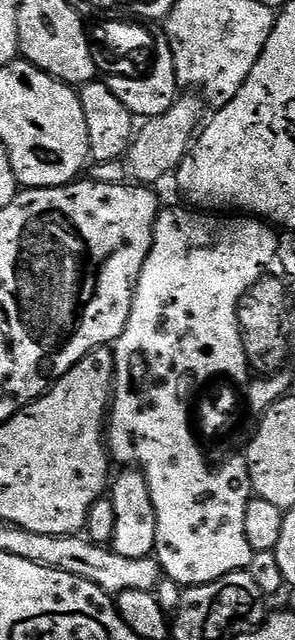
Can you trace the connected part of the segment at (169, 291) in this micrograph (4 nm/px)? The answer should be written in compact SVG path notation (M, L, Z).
M184 207L169 208L166 212L164 209L157 213L157 221L153 227L153 245L149 251L147 262L137 279L137 290L133 294L131 314L127 318L127 326L123 330L123 334L115 341L113 348L113 399L107 413L105 442L110 457L116 463L118 460L121 466L136 465L145 476L157 519L155 559L161 565L162 573L168 579L175 581L176 584L192 586L215 582L232 572L244 572L248 569L253 558L253 551L247 542L247 534L243 531L243 517L247 514L247 506L254 495L246 457L241 454L233 454L233 457L226 464L212 468L206 456L197 456L197 448L193 448L193 440L189 440L189 432L185 432L185 408L188 404L194 403L196 396L193 395L197 391L198 395L202 389L214 383L218 378L224 378L229 382L238 382L237 380L243 379L242 381L244 381L250 375L251 369L245 357L245 343L241 337L241 327L237 321L237 307L239 306L239 298L243 298L243 294L247 294L247 290L251 286L255 286L255 282L259 282L262 276L272 269L269 267L274 267L277 264L278 233L266 221L248 214L210 214L205 210Z

